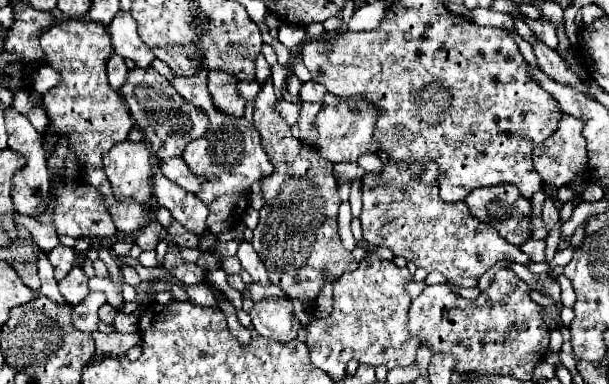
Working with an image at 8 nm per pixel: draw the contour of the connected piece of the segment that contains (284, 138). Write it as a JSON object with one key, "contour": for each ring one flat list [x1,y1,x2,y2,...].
{"contour":[[266,80,256,96,254,126,260,132,262,148,276,170,260,180,264,206,260,208,260,220,250,244,268,268,272,284,280,286,290,300,300,300,308,308,330,278,342,274,340,270,356,270,358,262,352,252,342,246,338,236,336,214,340,198,332,172,334,164,322,158,314,146,302,144,292,136,290,126,274,108,276,102,278,98,272,80]]}

